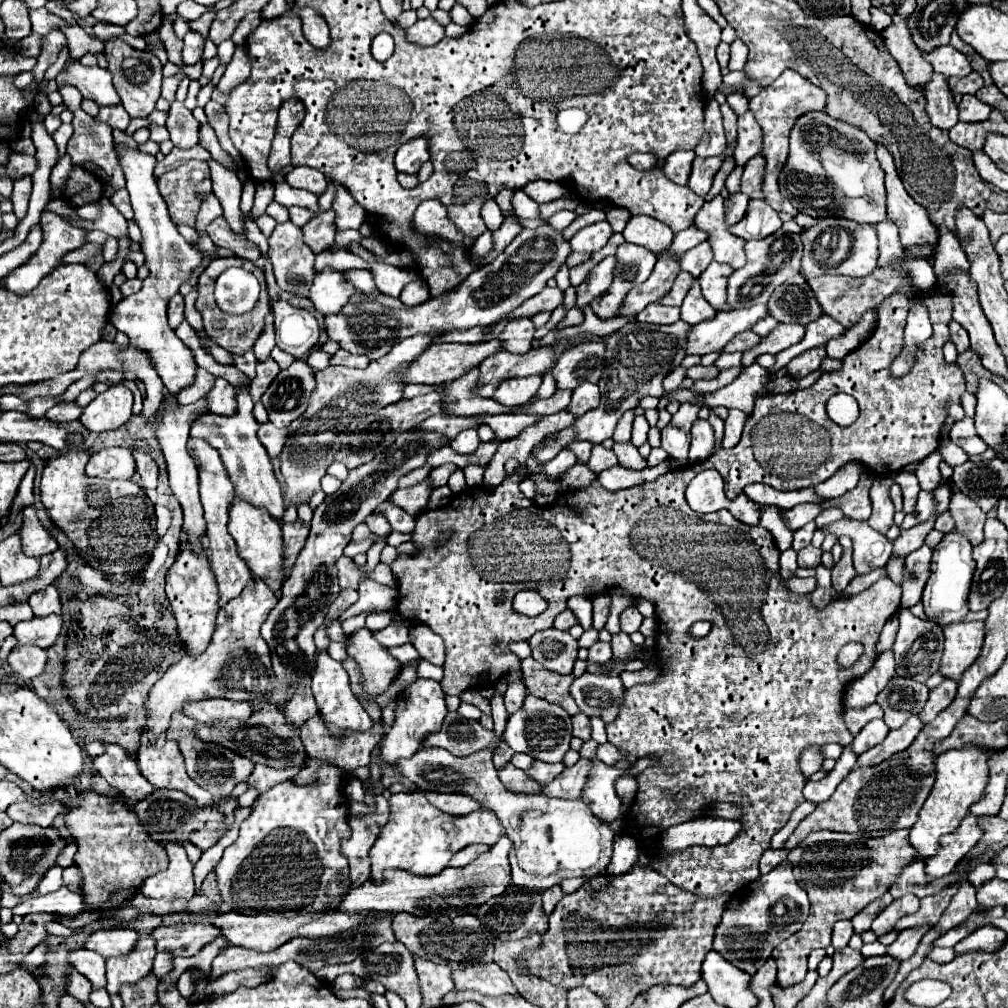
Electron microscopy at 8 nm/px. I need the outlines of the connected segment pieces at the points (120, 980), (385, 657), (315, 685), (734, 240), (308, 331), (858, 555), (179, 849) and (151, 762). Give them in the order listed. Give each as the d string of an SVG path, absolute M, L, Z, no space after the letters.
M140 935L140 945L128 957L110 957L106 961L106 991L110 995L118 995L122 985L134 987L140 979L144 979L152 971L152 963L156 957L156 943L150 935Z
M366 627L350 635L348 655L356 657L360 667L364 667L364 681L372 693L382 693L382 689L388 687L388 681L392 681L400 669L400 663L396 663L396 659L392 659L376 639L372 639Z
M320 651L316 657L316 671L312 675L312 695L316 699L318 711L324 717L328 729L332 735L340 735L344 729L354 729L354 731L366 731L372 727L370 715L364 711L360 701L352 697L350 683L348 683L348 673L344 671L340 661L334 661L328 651Z
M722 195L704 203L704 207L696 215L694 225L708 233L708 243L712 247L714 261L726 263L732 269L740 269L746 263L746 255L744 255L746 241L728 231Z
M272 301L276 345L296 359L306 357L316 345L320 327L314 315L304 309L296 309L286 301Z
M840 519L828 527L822 527L824 533L848 535L854 543L854 567L856 573L868 573L874 567L884 567L892 555L892 543L886 535L872 531L868 521L858 519Z
M166 843L164 849L170 857L168 869L164 873L148 877L148 881L140 887L140 893L154 899L192 899L196 893L192 877L194 865L186 857L184 847L180 843Z
M166 741L162 749L152 749L148 743L140 745L136 761L142 775L154 787L184 791L196 801L196 805L214 805L214 797L188 777L184 767L184 757L176 741Z

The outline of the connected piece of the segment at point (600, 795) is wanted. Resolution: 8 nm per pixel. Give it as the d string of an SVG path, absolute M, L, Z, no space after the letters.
M596 757L592 761L596 761L596 769L592 771L592 777L588 781L582 799L598 819L614 821L620 817L620 807L622 807L622 799L616 793L616 781L626 771L610 767L598 761Z

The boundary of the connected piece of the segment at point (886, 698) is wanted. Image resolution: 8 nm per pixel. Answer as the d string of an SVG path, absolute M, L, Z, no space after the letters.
M892 677L890 683L878 693L878 705L884 711L884 721L890 729L904 725L912 713L920 713L928 699L928 687L910 677Z

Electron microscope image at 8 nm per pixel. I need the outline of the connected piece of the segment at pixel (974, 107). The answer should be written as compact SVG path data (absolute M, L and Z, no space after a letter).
M964 95L962 103L958 107L960 107L960 121L968 121L968 123L984 121L984 119L988 119L988 115L992 111L992 107L982 103L976 95Z

